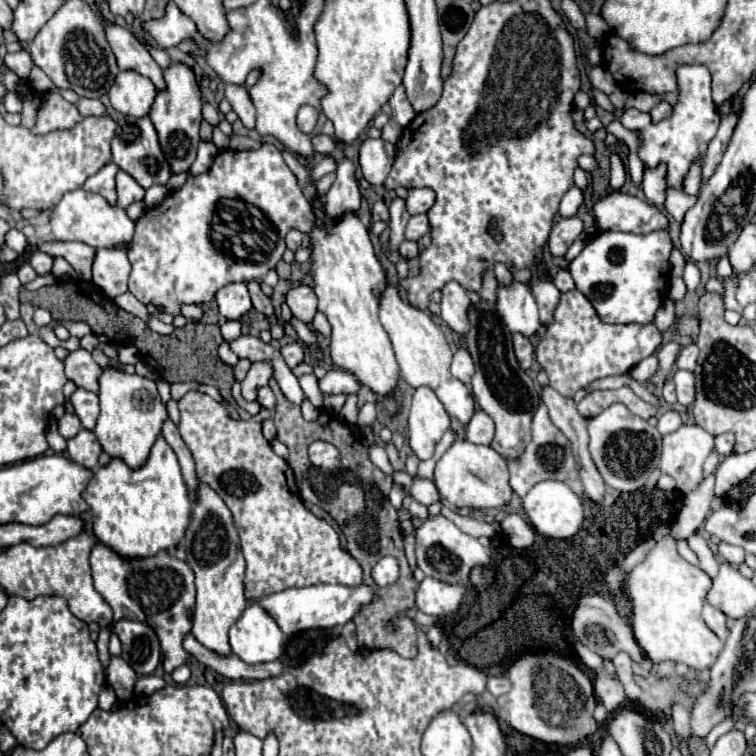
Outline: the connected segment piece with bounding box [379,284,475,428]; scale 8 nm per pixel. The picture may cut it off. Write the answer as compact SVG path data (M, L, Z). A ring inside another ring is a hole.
M387 284L385 292L381 296L379 318L393 342L393 350L395 350L395 356L397 356L397 362L401 368L401 376L405 378L405 382L413 388L419 388L419 386L431 388L437 394L439 402L445 406L447 414L451 418L459 420L463 424L463 428L467 428L471 416L475 414L475 400L463 382L453 380L453 376L449 372L453 352L451 352L443 332L439 330L439 326L431 320L431 316L427 312L421 312L419 308L407 304L399 296L399 290L395 286Z

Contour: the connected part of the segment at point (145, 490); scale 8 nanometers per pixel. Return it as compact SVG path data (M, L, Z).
M163 436L157 438L147 462L137 470L131 470L117 458L107 468L97 468L83 490L83 500L91 508L97 540L127 560L175 550L191 522L189 492L175 452L163 442Z

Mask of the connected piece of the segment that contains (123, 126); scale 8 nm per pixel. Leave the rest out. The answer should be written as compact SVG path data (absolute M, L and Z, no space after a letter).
M117 116L117 130L111 140L111 158L123 172L133 176L133 180L145 190L153 184L165 186L167 180L171 178L171 172L167 170L167 162L163 162L163 152L159 150L155 126L151 126L149 118Z

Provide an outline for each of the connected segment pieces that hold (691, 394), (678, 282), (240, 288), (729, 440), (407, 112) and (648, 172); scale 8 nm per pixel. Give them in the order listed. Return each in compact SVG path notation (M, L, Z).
M677 370L673 380L677 384L677 402L681 406L691 406L695 402L695 376L687 370Z
M671 278L671 288L669 288L669 298L671 298L673 302L679 302L679 300L683 300L685 292L687 292L687 288L685 288L685 282L683 282L681 278Z
M227 284L217 292L219 312L227 320L239 320L243 314L251 310L251 298L247 292L247 284Z
M725 432L725 434L719 434L715 438L715 450L721 454L721 456L727 456L733 452L733 446L735 446L735 436L731 432Z
M399 86L399 88L395 90L395 94L391 96L389 104L391 104L391 108L393 108L393 120L395 120L397 124L407 126L407 124L415 118L415 110L413 110L413 106L409 104L403 86Z
M659 164L657 168L645 168L643 172L643 192L647 202L655 204L657 208L663 208L665 202L665 188L667 188L667 168L665 164Z

